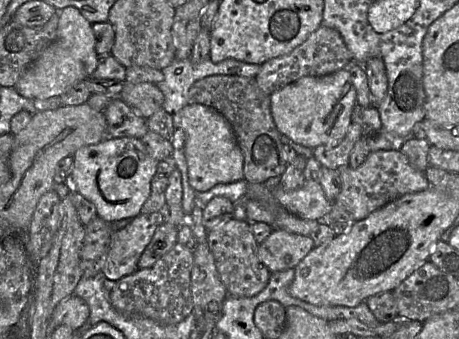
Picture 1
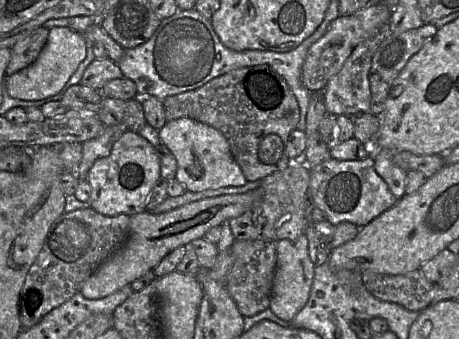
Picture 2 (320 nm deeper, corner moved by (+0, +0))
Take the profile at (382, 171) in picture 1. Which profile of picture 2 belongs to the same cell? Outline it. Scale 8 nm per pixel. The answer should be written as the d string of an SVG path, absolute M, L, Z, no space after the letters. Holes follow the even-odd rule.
M371 157L349 161L330 158L311 168L308 197L314 207L325 212L327 220L334 226L351 222L363 227L398 202L387 183L376 172Z

